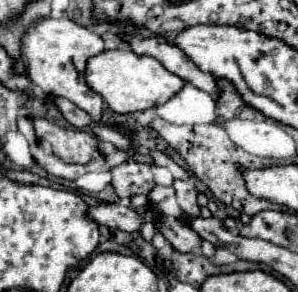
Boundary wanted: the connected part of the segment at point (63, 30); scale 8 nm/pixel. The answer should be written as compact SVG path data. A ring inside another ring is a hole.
M41 17L33 23L33 31L25 31L21 37L21 51L29 79L35 85L39 85L47 95L59 95L73 101L77 107L89 113L93 123L99 123L103 117L103 99L87 87L83 73L87 59L101 53L103 49L105 43L101 35L65 17L63 19Z

